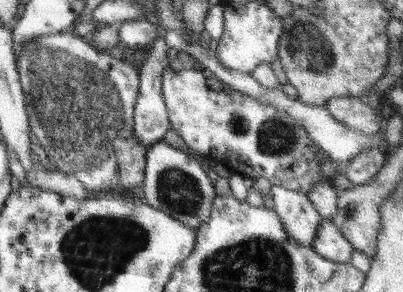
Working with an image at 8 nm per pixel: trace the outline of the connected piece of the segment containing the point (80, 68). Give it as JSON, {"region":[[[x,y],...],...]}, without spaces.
{"region":[[[61,32],[57,35],[40,37],[30,44],[26,44],[26,48],[17,56],[17,66],[17,71],[21,77],[22,92],[26,97],[30,129],[35,133],[35,138],[39,139],[41,146],[47,153],[50,170],[76,176],[83,183],[86,190],[91,193],[118,192],[120,185],[114,142],[117,139],[129,138],[129,136],[134,134],[134,107],[139,97],[140,88],[139,72],[123,61],[118,52],[99,52],[88,39],[84,39],[73,32]]]}

